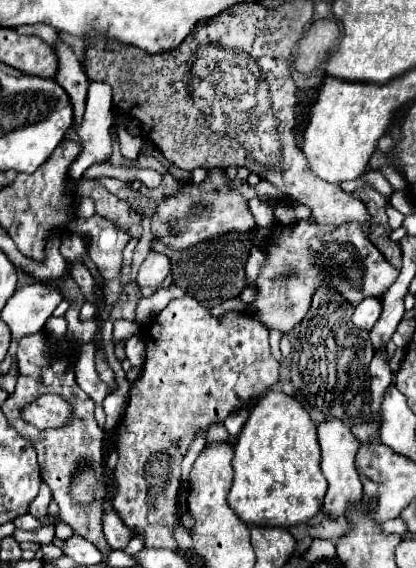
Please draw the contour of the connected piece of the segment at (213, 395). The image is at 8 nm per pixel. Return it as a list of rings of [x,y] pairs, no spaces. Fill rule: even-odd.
[[[184,297],[168,303],[166,309],[150,325],[150,335],[144,335],[146,363],[142,375],[130,387],[126,415],[118,425],[118,465],[112,477],[112,507],[128,529],[144,537],[144,547],[178,551],[174,531],[180,525],[178,493],[180,493],[180,463],[198,429],[208,429],[212,421],[224,421],[232,411],[246,405],[250,399],[264,395],[278,383],[280,363],[270,355],[268,331],[262,323],[244,317],[240,311],[228,311],[212,317],[196,299]]]

